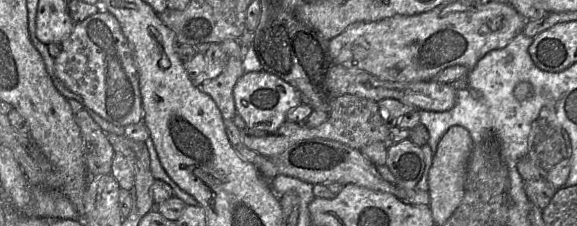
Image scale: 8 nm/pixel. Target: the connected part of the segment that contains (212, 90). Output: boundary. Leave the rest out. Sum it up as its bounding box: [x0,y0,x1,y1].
[200,56,245,120]

